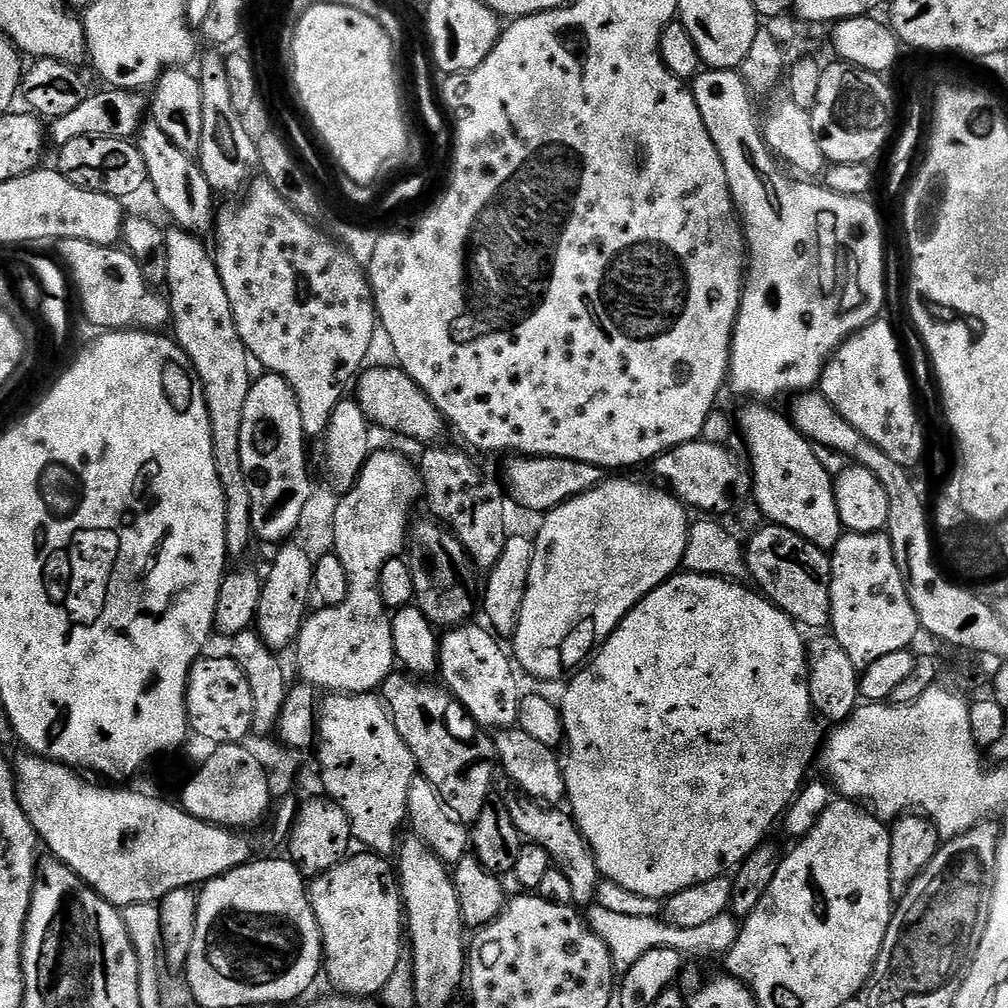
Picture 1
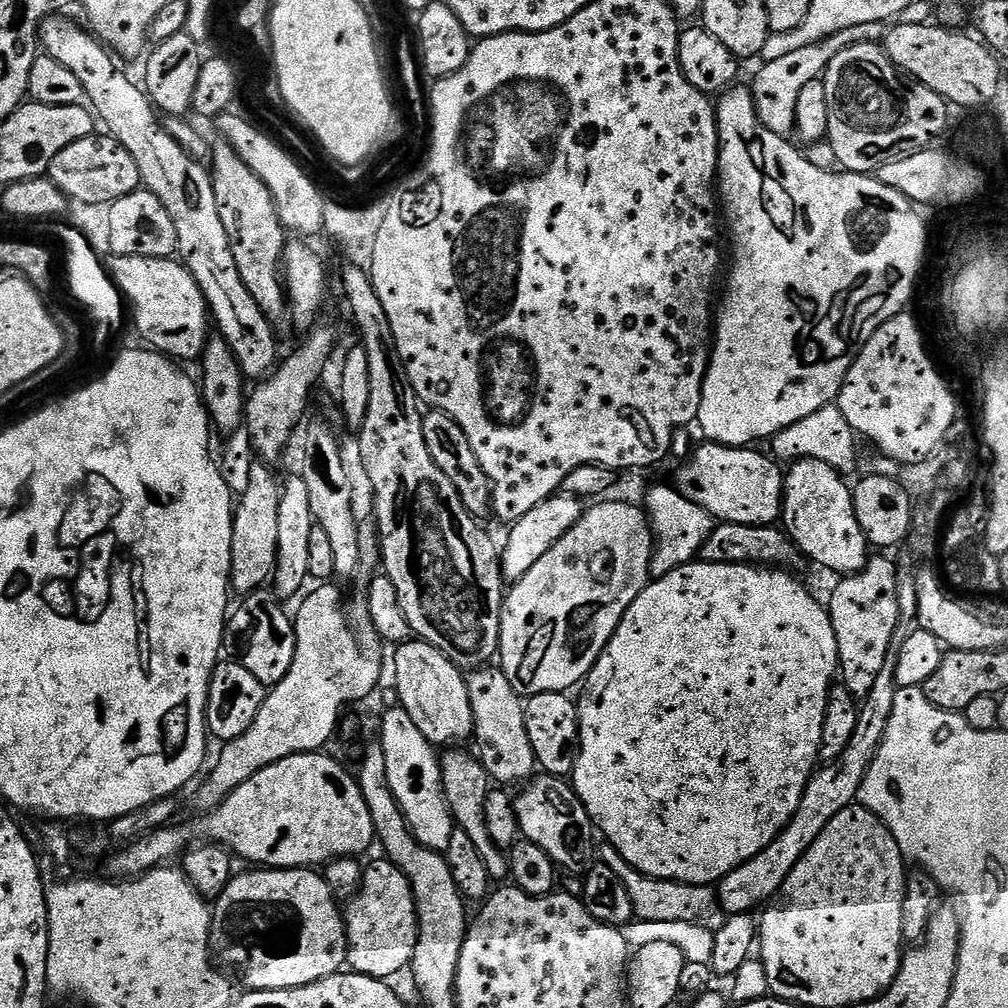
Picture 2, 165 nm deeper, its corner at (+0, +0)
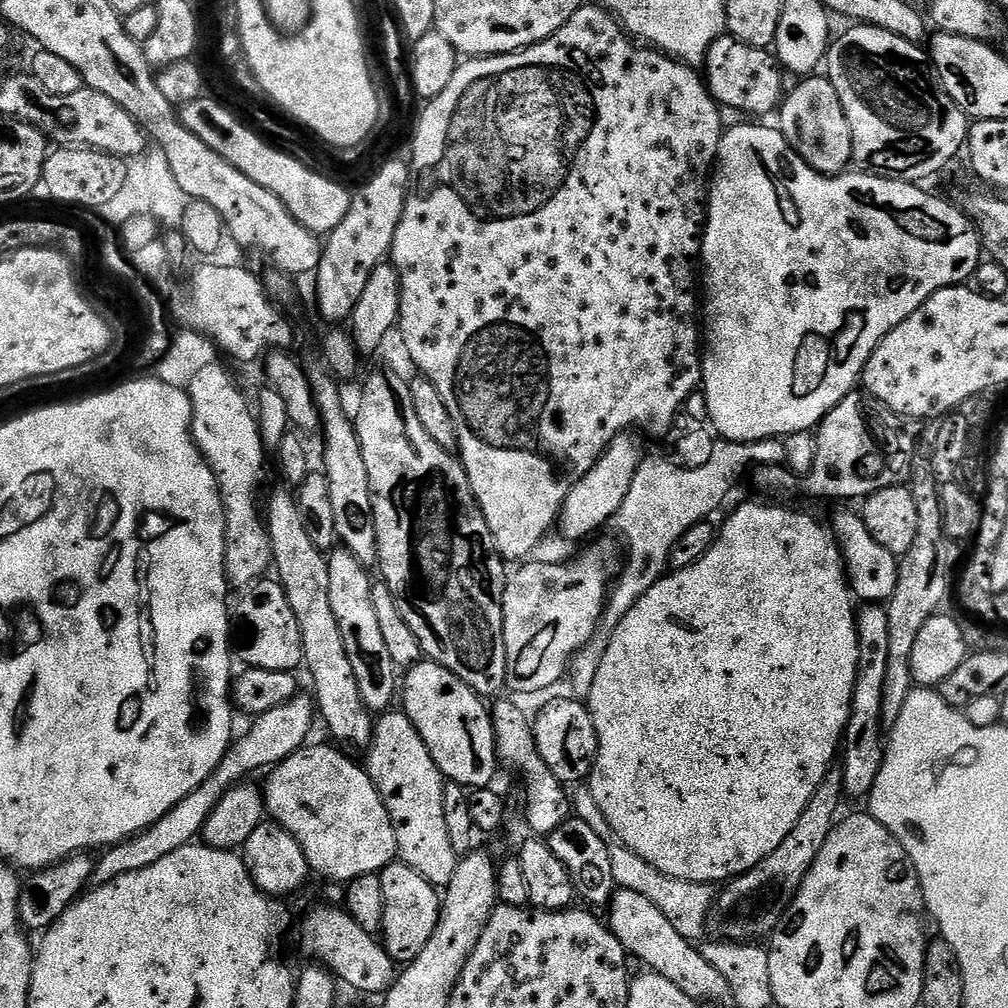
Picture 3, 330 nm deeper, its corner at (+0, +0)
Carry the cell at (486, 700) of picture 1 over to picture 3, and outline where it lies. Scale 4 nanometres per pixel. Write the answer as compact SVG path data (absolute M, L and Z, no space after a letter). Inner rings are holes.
M500 698L491 705L490 715L494 734L496 735L496 754L501 765L504 764L512 772L517 772L524 779L524 796L528 805L524 808L524 820L533 837L547 838L558 826L570 819L570 796L567 796L565 785L560 783L554 774L550 774L550 766L542 762L542 754L538 754L538 746L534 735L530 716L527 716L512 700Z

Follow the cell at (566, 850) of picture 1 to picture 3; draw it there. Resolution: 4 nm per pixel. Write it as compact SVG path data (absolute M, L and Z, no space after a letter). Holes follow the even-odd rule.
M617 887L612 893L612 903L607 905L606 912L606 923L618 938L618 942L622 942L629 957L636 959L637 956L645 964L645 969L669 979L694 1001L709 1000L712 1004L728 1004L731 1001L730 986L722 974L710 966L702 958L699 947L693 941L682 938L682 934L678 934L678 930L670 926L666 914L662 914L658 906L653 906L649 900L642 898L642 894L634 894L634 890Z

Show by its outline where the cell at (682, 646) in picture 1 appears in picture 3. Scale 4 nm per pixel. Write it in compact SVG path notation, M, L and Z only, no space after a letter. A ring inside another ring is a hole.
M764 502L768 504L740 504L736 512L728 516L728 521L724 524L724 529L719 529L718 535L713 539L710 550L698 558L690 566L673 571L665 575L659 582L646 593L633 608L628 611L626 618L616 627L616 631L608 636L608 645L604 651L604 657L600 660L598 674L594 678L594 686L586 698L586 707L592 714L594 730L598 738L598 750L596 751L596 762L592 766L592 775L586 781L587 791L591 792L594 802L598 802L598 810L610 822L610 830L618 834L618 838L624 843L625 848L634 850L638 858L646 858L654 870L662 870L670 878L679 880L689 880L695 884L719 885L721 882L727 882L740 875L741 872L749 872L758 862L762 862L782 842L786 842L786 834L794 830L798 818L802 818L802 810L806 810L806 802L814 798L818 786L822 786L822 778L834 767L835 758L842 748L844 732L848 728L848 719L850 718L850 706L852 705L852 695L854 694L854 682L856 681L856 667L858 666L858 634L856 633L857 613L852 612L854 597L846 575L844 562L840 554L840 549L829 529L824 528L808 512L795 512L792 508L783 508L780 502Z

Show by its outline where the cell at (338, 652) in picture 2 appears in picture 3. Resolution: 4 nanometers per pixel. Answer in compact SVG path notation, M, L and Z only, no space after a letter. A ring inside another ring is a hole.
M297 694L293 700L287 700L282 706L255 717L251 721L252 729L229 747L228 753L222 758L222 762L216 767L216 773L211 778L202 782L202 786L195 788L189 796L182 798L178 806L171 808L165 816L140 835L123 840L120 844L113 844L101 855L104 857L96 860L92 884L99 886L106 882L114 882L114 878L122 878L122 874L146 870L146 866L154 866L154 862L166 858L166 854L174 854L174 850L182 850L182 846L193 843L203 833L204 823L210 818L214 806L218 806L226 790L230 790L234 784L245 781L251 777L248 776L251 772L256 772L259 768L268 770L280 764L309 743L312 712L314 716L313 697L308 694L305 696Z

